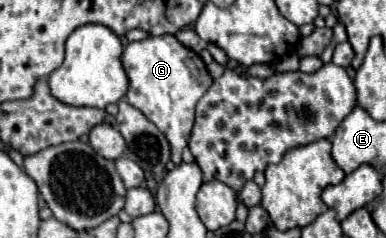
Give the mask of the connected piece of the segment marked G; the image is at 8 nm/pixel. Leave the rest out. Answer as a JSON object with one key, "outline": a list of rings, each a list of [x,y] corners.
{"outline":[[[154,36],[140,42],[130,42],[124,48],[122,62],[130,78],[126,100],[136,106],[160,132],[164,132],[172,146],[172,162],[178,166],[192,130],[194,108],[214,82],[206,70],[206,64],[202,62],[200,54],[180,44],[176,36]]]}

